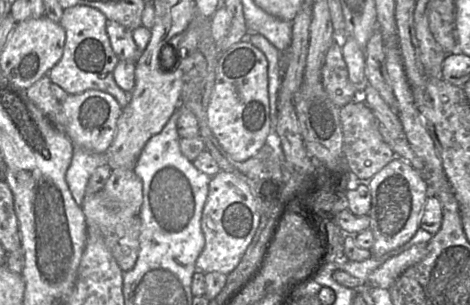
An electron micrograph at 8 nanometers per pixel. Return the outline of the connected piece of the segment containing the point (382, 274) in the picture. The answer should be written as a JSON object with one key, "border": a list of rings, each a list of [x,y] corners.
{"border":[[[427,244],[413,245],[399,255],[391,257],[368,276],[367,284],[373,288],[389,289],[406,269],[425,258],[428,254]]]}

